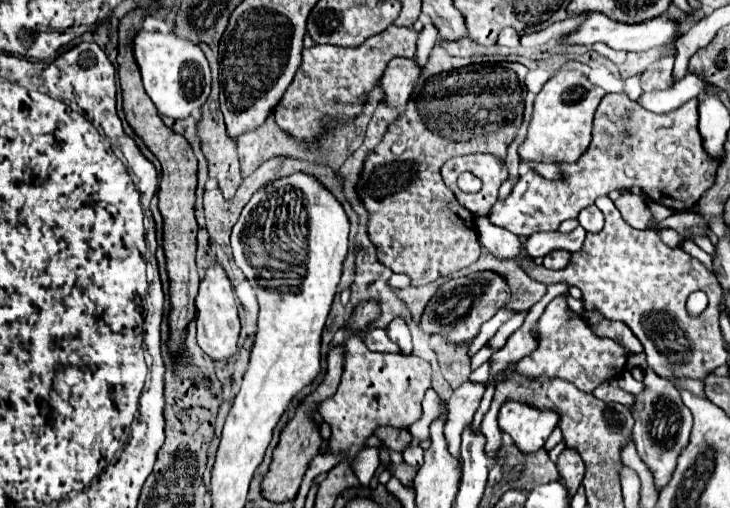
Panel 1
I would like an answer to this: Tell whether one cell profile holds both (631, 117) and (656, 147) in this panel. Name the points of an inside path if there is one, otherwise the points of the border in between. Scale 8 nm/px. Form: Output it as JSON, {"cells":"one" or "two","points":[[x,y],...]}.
{"cells":"one","points":[[642,133]]}

